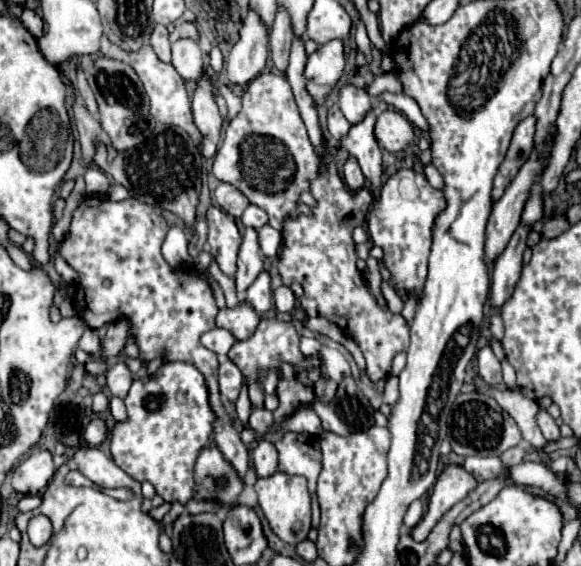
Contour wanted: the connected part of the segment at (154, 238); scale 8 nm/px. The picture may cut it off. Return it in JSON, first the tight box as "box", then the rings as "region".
{"box":[60,196,248,478],"region":[[[84,196],[72,214],[72,224],[60,244],[60,256],[78,272],[80,286],[76,290],[78,314],[90,328],[98,328],[98,316],[110,314],[102,324],[114,322],[116,316],[130,324],[130,336],[140,350],[140,360],[162,358],[162,362],[186,360],[194,364],[206,378],[210,392],[210,408],[216,414],[212,438],[226,460],[236,468],[240,478],[248,472],[248,448],[232,426],[218,392],[218,358],[200,344],[200,336],[214,328],[218,314],[210,284],[194,270],[174,270],[162,258],[160,246],[166,238],[168,224],[164,216],[150,204],[126,198],[112,202],[108,198]]]}

